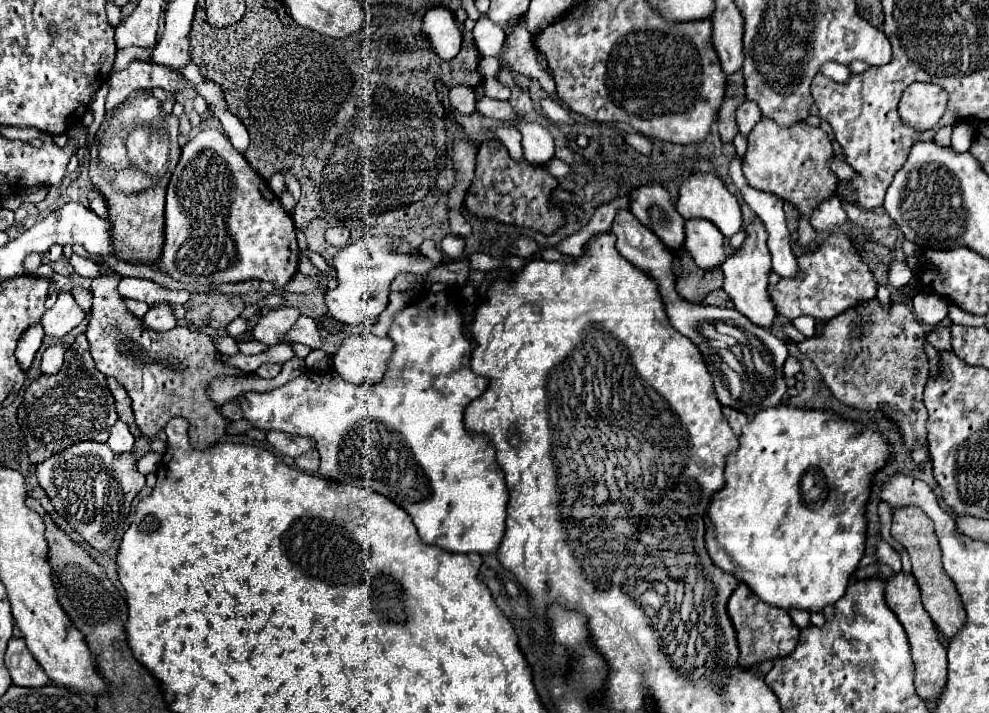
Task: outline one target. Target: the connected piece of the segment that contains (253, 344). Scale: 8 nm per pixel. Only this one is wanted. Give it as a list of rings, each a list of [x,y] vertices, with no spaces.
[[[238,339],[238,349],[240,353],[246,353],[246,355],[258,355],[258,353],[264,353],[268,351],[268,345],[256,341],[256,339]]]

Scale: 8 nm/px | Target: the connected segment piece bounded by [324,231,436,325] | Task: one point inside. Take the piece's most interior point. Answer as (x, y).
(365, 269)

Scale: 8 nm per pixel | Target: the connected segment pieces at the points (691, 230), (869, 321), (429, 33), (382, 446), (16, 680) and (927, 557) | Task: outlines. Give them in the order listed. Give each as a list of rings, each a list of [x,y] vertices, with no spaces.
[[[686,219],[684,221],[684,247],[694,257],[700,269],[712,269],[712,265],[722,265],[726,259],[724,235],[710,221]]]
[[[872,301],[868,309],[850,309],[824,323],[822,333],[794,345],[818,367],[838,401],[852,407],[878,407],[886,411],[900,427],[906,447],[914,451],[920,447],[920,441],[926,439],[928,419],[922,401],[922,391],[928,381],[924,341],[926,331],[910,307],[892,303],[892,309],[884,311],[878,301]]]
[[[437,6],[428,9],[423,17],[423,33],[430,49],[442,59],[450,61],[462,43],[462,33],[454,19],[454,13],[446,7]]]
[[[446,289],[446,291],[440,291],[440,293],[426,293],[420,299],[412,301],[406,309],[402,309],[402,311],[398,311],[394,315],[394,323],[392,323],[392,327],[388,331],[388,337],[394,341],[394,351],[392,351],[392,355],[388,359],[388,369],[386,369],[384,379],[380,383],[352,385],[352,383],[346,383],[344,379],[340,379],[340,375],[334,369],[324,371],[324,373],[306,369],[298,377],[294,377],[292,381],[288,381],[282,387],[276,387],[276,389],[270,389],[270,391],[264,391],[264,393],[248,391],[242,397],[236,397],[236,401],[242,407],[244,419],[248,423],[252,423],[256,429],[284,431],[284,433],[310,433],[310,437],[316,441],[318,453],[320,453],[320,467],[318,467],[320,477],[334,479],[334,481],[340,481],[340,483],[354,483],[354,485],[360,485],[360,479],[362,479],[364,487],[368,487],[372,491],[378,491],[380,495],[392,499],[396,505],[400,505],[412,517],[412,521],[414,521],[414,525],[416,525],[416,529],[420,533],[420,539],[424,543],[438,545],[438,547],[442,547],[446,551],[452,551],[452,553],[470,553],[470,551],[474,551],[474,553],[492,553],[492,551],[498,549],[498,545],[502,541],[502,535],[504,535],[508,487],[504,483],[504,473],[502,473],[502,469],[498,467],[498,463],[494,459],[494,449],[490,447],[490,443],[484,437],[470,435],[464,429],[464,409],[486,391],[488,379],[480,377],[480,375],[474,375],[472,369],[470,369],[472,345],[470,345],[468,337],[464,337],[462,325],[464,325],[464,317],[462,317],[462,311],[458,309],[458,289]]]
[[[10,639],[4,661],[10,671],[12,683],[18,687],[42,687],[50,681],[46,671],[28,651],[24,639]]]
[[[908,507],[908,509],[898,509],[894,513],[894,521],[892,521],[892,537],[902,543],[910,555],[912,561],[912,573],[918,579],[920,591],[922,591],[922,605],[928,611],[928,615],[932,617],[932,621],[938,625],[938,629],[952,639],[956,635],[958,629],[964,627],[966,623],[966,611],[964,605],[960,601],[960,595],[956,591],[954,581],[946,575],[944,567],[942,567],[942,553],[938,547],[938,539],[934,535],[934,525],[928,519],[928,515],[922,509],[916,507]]]

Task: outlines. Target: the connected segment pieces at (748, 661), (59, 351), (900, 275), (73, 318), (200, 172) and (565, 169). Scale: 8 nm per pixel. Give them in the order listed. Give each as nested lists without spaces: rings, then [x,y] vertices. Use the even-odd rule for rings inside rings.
[[[740,583],[730,601],[728,601],[728,613],[732,617],[732,623],[736,625],[736,633],[738,633],[738,645],[740,645],[740,663],[744,667],[752,667],[754,663],[762,663],[762,661],[772,661],[778,657],[784,657],[788,653],[792,653],[792,649],[796,649],[796,641],[798,641],[798,633],[800,627],[792,621],[790,613],[768,605],[764,601],[760,601],[746,583]]]
[[[60,343],[48,347],[44,351],[44,357],[42,357],[42,373],[46,373],[46,375],[58,373],[62,363],[64,363],[64,351],[66,351],[66,347]]]
[[[892,259],[888,265],[888,287],[904,287],[912,281],[914,271],[908,267],[906,261]]]
[[[60,291],[56,305],[44,313],[42,327],[44,327],[46,335],[60,339],[66,333],[70,333],[76,325],[80,325],[80,321],[84,317],[86,317],[86,313],[76,305],[72,293]]]
[[[204,129],[200,131],[192,141],[188,141],[184,147],[182,147],[182,155],[180,155],[180,161],[170,177],[170,183],[168,183],[168,189],[166,189],[166,211],[164,211],[164,247],[162,247],[162,255],[158,259],[158,267],[162,273],[170,275],[172,279],[176,281],[182,281],[182,283],[244,283],[244,281],[252,281],[252,279],[258,279],[258,281],[270,281],[274,283],[276,289],[284,287],[298,271],[298,259],[300,259],[300,249],[298,249],[298,243],[296,243],[296,229],[294,229],[294,223],[292,223],[292,217],[284,211],[284,207],[280,205],[278,197],[272,193],[272,189],[268,187],[266,179],[262,179],[250,165],[248,161],[244,159],[244,155],[240,151],[236,151],[230,143],[230,139],[218,131],[218,129]]]
[[[556,157],[546,163],[546,169],[548,169],[550,175],[554,175],[554,177],[568,177],[568,175],[572,175],[572,167],[566,165],[564,161],[556,159]]]

